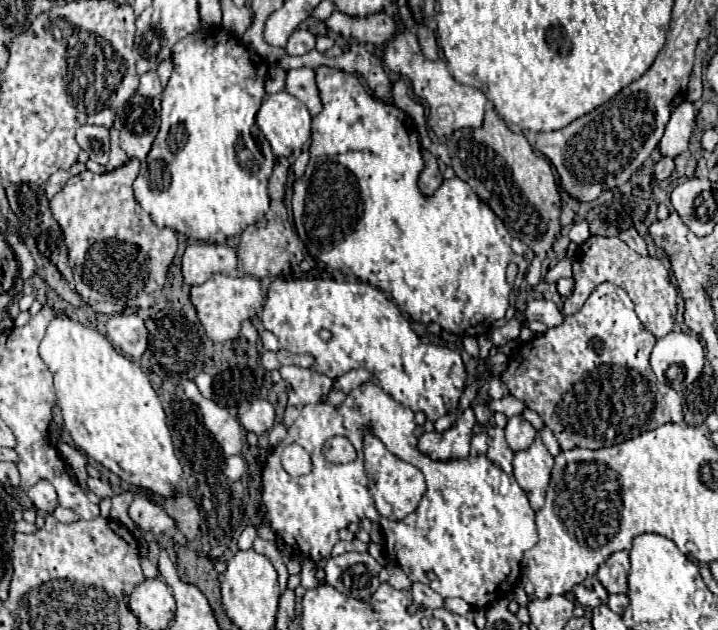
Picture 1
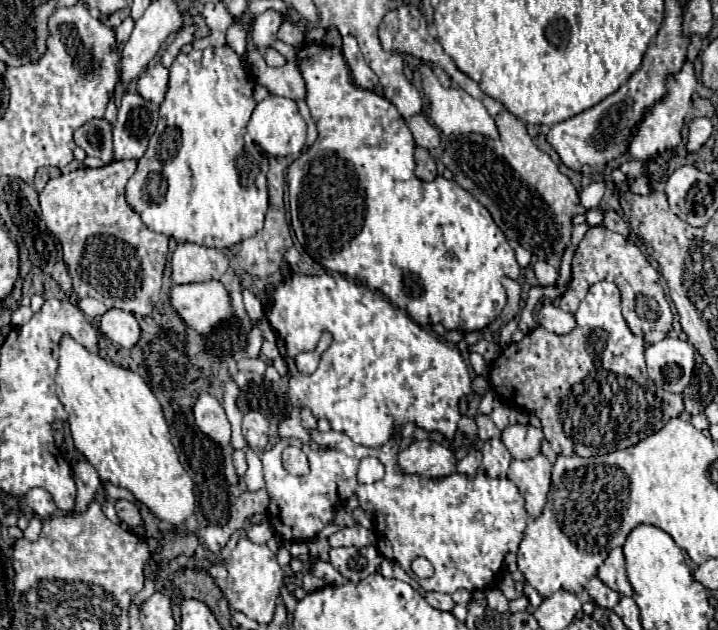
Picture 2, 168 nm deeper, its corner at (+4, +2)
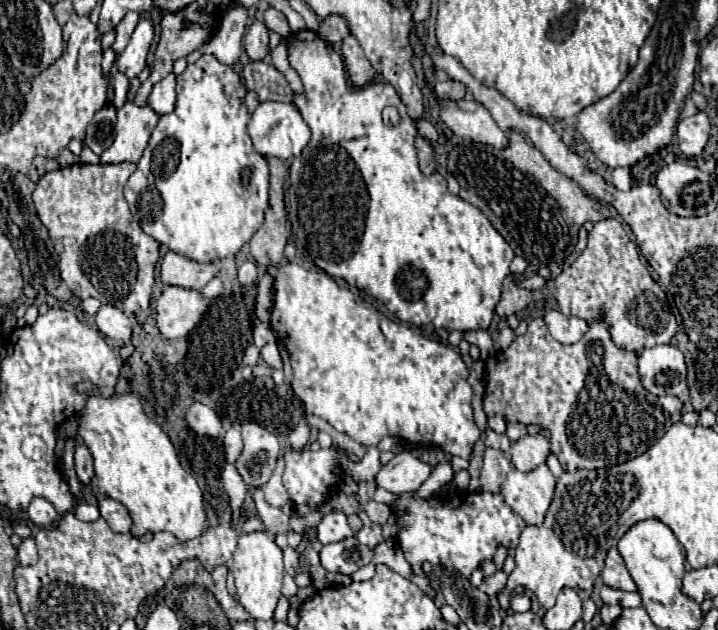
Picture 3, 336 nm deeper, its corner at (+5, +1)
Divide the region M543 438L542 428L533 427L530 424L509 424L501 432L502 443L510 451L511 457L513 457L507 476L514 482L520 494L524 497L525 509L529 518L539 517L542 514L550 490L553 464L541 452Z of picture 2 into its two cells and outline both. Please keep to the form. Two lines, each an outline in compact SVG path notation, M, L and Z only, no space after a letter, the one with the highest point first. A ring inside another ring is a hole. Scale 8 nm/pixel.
M509 424L501 432L501 440L513 459L531 459L541 452L542 428L530 424Z
M540 452L531 459L513 459L509 468L507 476L524 497L529 518L539 517L550 490L553 464Z

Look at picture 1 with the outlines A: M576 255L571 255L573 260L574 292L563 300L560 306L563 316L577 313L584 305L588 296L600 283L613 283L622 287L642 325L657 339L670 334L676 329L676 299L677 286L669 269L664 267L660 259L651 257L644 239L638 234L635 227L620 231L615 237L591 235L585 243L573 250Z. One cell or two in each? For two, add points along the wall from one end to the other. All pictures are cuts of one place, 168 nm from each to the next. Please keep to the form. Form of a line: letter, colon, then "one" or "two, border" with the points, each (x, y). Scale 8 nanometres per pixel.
A: two, border (617, 237), (638, 253), (643, 255), (649, 254)

